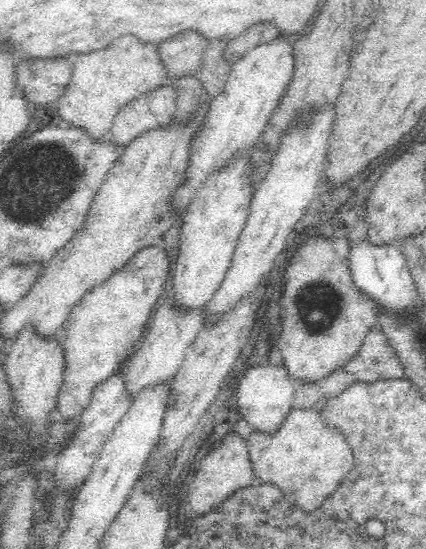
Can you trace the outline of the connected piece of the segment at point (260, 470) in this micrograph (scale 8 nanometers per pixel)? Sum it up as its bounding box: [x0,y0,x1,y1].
[246,409,353,514]

